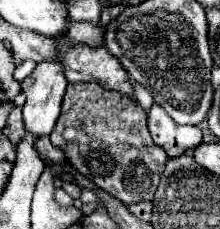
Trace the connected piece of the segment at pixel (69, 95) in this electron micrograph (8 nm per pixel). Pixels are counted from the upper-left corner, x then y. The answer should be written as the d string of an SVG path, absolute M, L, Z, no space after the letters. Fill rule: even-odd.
M94 82L68 84L62 114L50 140L64 150L66 158L80 174L126 206L152 200L164 172L164 158L168 158L164 148L160 148L148 132L146 110L132 98L104 90Z

